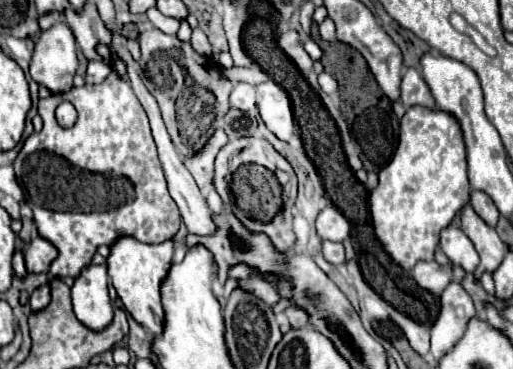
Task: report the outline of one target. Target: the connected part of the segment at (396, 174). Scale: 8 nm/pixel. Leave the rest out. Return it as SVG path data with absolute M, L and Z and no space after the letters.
M409 107L401 119L397 151L369 197L375 235L391 259L403 269L413 269L421 259L431 261L439 231L469 205L469 193L467 153L457 119L439 109Z

